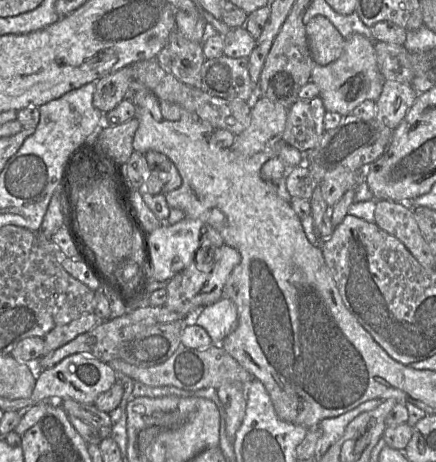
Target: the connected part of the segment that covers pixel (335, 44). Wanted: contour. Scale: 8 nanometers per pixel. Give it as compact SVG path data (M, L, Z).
M316 16L305 24L305 29L315 64L325 66L340 58L345 39L327 18Z

